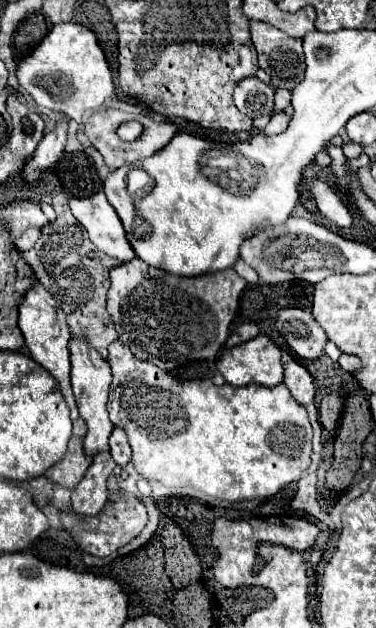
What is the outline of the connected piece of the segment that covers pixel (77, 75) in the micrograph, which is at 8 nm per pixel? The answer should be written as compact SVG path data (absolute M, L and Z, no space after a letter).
M76 22L56 24L40 42L38 50L18 62L16 76L38 106L62 112L76 122L80 122L82 112L98 110L114 96L112 70L96 34L88 26Z

